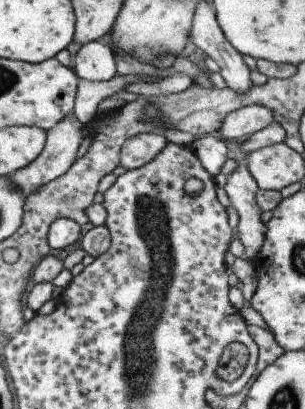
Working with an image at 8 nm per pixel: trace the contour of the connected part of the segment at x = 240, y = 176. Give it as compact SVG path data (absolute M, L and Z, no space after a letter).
M244 161L237 164L232 174L226 175L223 189L229 204L234 206L238 214L234 237L238 238L243 246L243 256L255 256L264 242L266 228L260 221L260 208L254 200L254 194L259 188Z

